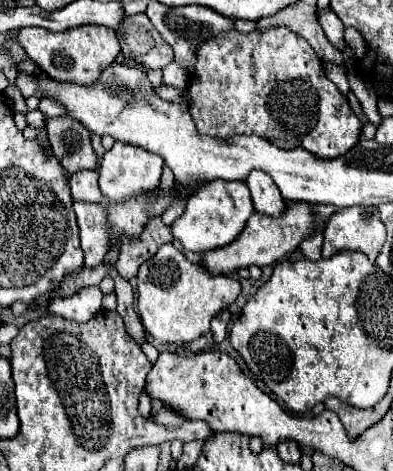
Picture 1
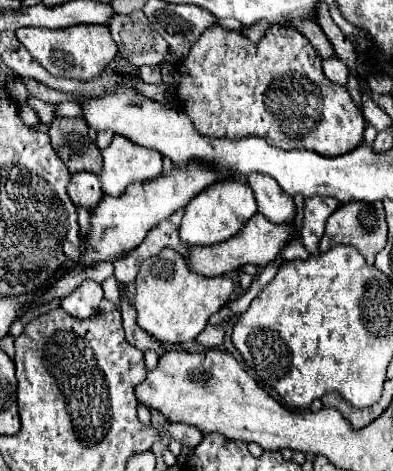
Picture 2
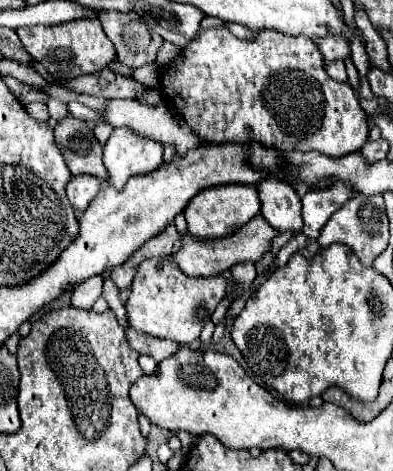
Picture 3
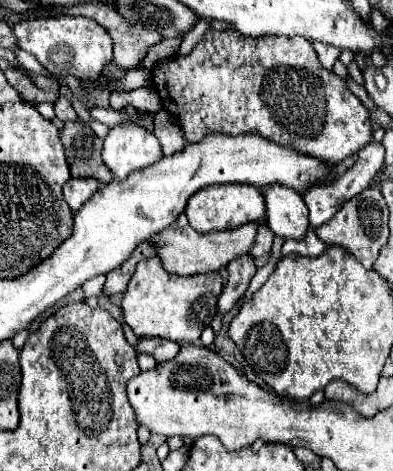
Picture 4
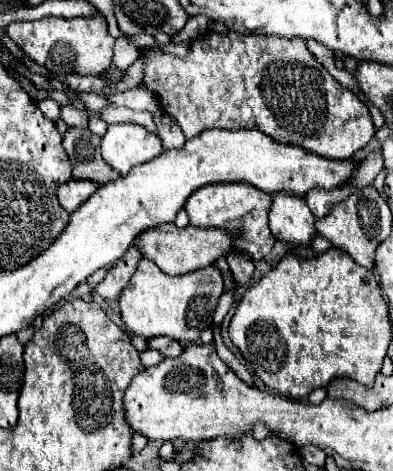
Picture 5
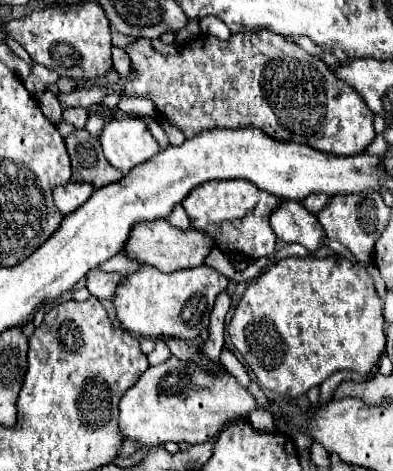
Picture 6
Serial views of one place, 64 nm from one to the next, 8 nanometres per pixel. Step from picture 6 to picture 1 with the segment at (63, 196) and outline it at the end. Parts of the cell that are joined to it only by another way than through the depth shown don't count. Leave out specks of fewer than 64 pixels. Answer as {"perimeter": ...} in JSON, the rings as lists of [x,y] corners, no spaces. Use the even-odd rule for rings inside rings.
{"perimeter":[[[80,170],[70,176],[70,190],[74,200],[102,204],[104,196],[98,186],[98,172],[96,170]]]}

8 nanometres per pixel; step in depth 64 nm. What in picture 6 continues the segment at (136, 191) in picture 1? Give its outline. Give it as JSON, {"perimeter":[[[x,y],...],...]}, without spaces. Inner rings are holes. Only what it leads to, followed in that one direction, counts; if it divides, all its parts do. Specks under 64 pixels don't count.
{"perimeter":[[[114,118],[100,134],[100,144],[106,160],[128,174],[136,164],[150,160],[160,152],[160,144],[150,134],[140,118]]]}

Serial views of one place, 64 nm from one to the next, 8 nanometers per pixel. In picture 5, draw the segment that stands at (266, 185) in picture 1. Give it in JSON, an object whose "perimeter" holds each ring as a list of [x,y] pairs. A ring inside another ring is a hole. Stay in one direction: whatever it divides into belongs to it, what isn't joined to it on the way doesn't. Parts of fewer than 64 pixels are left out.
{"perimeter":[[[276,192],[272,196],[270,208],[270,230],[280,242],[308,244],[316,234],[310,208],[304,204],[302,196],[292,192]]]}

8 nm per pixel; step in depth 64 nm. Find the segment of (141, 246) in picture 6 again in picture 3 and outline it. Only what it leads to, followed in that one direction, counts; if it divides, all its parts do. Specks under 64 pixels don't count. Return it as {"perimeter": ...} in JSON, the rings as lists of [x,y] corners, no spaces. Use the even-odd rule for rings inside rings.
{"perimeter":[[[262,214],[254,216],[240,232],[234,232],[234,236],[226,236],[224,240],[192,240],[192,236],[184,234],[182,236],[182,250],[178,254],[172,254],[176,264],[182,268],[184,274],[188,276],[216,276],[228,272],[234,264],[240,262],[258,262],[262,260],[270,250],[272,250],[272,240],[280,232],[274,230]]]}

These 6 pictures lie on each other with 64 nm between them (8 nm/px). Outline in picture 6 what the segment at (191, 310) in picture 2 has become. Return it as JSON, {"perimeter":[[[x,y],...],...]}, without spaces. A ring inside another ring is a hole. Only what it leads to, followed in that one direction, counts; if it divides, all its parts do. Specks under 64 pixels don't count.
{"perimeter":[[[140,264],[138,272],[126,276],[114,296],[116,316],[122,326],[138,336],[158,338],[172,336],[180,340],[196,340],[210,324],[214,300],[228,286],[226,276],[210,266],[198,266],[172,274],[162,274],[150,264]]]}

